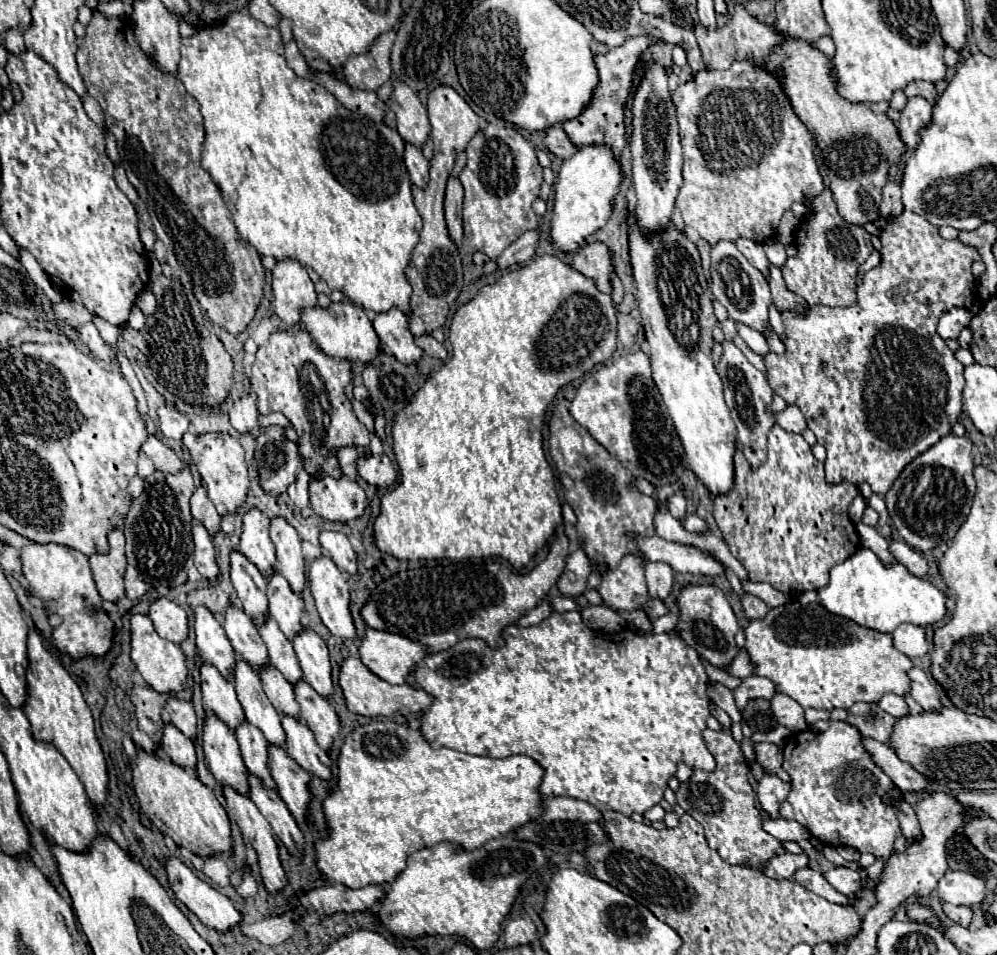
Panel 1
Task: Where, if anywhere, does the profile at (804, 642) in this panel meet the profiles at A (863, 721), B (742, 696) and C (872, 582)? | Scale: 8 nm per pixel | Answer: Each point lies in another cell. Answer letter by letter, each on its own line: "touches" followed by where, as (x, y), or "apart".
A: touches (863, 701)
B: touches (769, 679)
C: touches (852, 620)

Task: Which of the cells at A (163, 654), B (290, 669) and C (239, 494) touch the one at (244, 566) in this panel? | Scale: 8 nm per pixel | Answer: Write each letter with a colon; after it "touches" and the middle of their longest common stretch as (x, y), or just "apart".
A: apart
B: touches (264, 622)
C: apart

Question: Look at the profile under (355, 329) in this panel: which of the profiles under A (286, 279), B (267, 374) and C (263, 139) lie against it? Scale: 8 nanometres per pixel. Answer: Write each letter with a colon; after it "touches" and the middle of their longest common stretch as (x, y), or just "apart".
A: touches (304, 309)
B: touches (321, 349)
C: touches (358, 305)

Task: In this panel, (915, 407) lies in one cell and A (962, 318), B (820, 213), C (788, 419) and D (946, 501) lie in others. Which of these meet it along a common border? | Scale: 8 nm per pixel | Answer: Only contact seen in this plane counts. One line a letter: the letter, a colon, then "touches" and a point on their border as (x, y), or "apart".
A: touches (941, 315)
B: touches (839, 306)
C: touches (801, 411)
D: touches (913, 459)

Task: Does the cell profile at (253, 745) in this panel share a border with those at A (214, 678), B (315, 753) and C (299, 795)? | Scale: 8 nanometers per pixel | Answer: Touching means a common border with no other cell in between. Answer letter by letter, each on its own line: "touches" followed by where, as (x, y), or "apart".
A: touches (238, 725)
B: apart
C: touches (270, 769)

